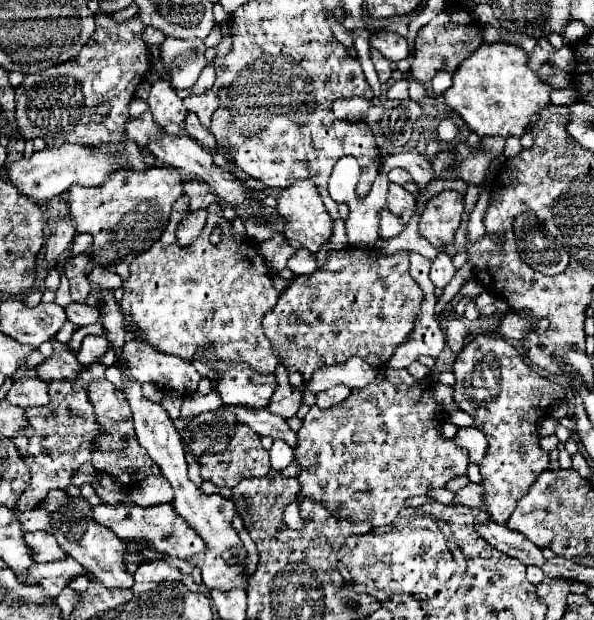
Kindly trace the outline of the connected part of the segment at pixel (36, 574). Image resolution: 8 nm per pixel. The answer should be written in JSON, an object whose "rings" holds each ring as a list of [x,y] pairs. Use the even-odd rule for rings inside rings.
{"rings":[[[71,556],[57,562],[37,564],[33,572],[25,572],[25,576],[17,576],[23,584],[39,584],[43,586],[47,596],[57,598],[57,594],[67,588],[77,576],[83,576],[85,568]]]}

